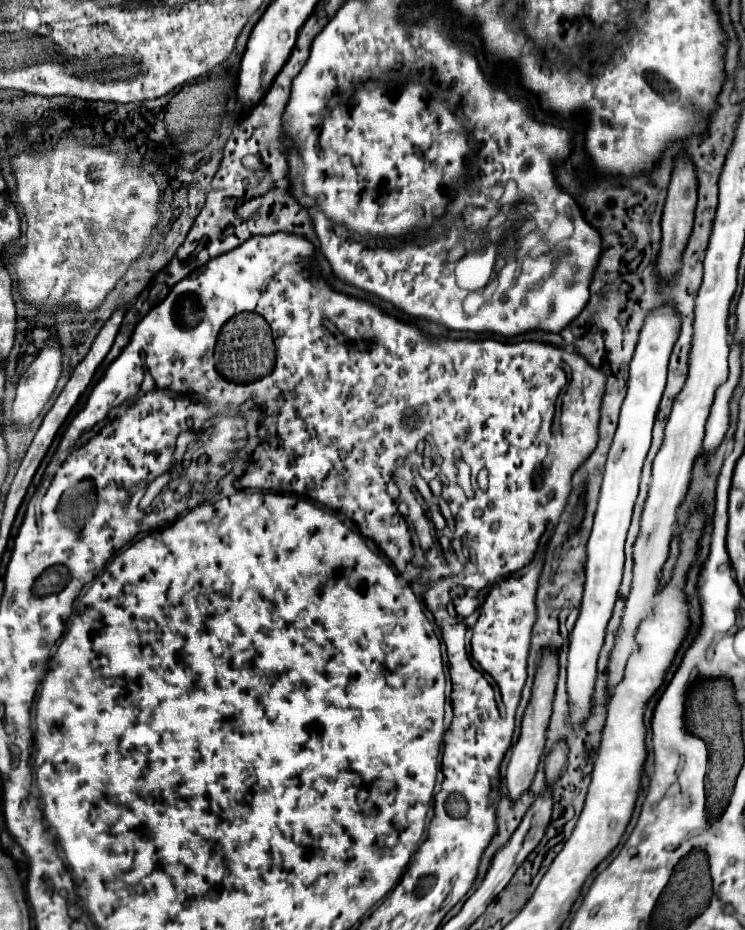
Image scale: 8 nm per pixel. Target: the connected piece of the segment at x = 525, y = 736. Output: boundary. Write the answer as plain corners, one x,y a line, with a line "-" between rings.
548,648
544,650
544,656
540,660
536,678
534,678
534,688
532,688
532,700
524,712
522,718
522,734
518,744
512,748
512,756
510,756
510,764
508,764
508,772
506,772
506,786
508,786
508,798
512,802
516,802
532,784
542,750
544,750
544,740
546,740
546,726
552,714
552,696
554,696
554,688
556,688
556,680
558,680
558,656
554,652
550,652

